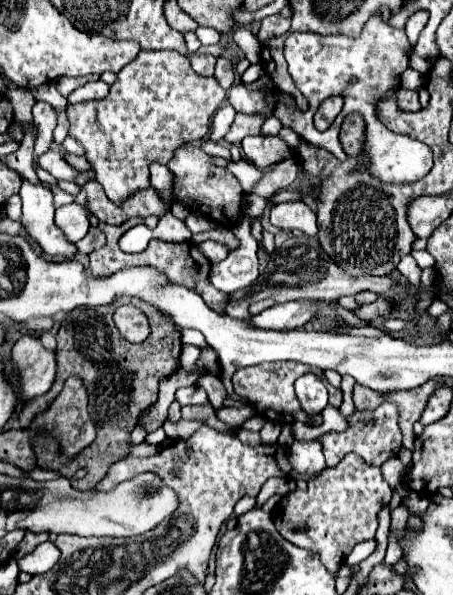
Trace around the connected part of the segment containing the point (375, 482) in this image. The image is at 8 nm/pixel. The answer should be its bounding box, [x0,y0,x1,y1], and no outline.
[272,454,392,574]

